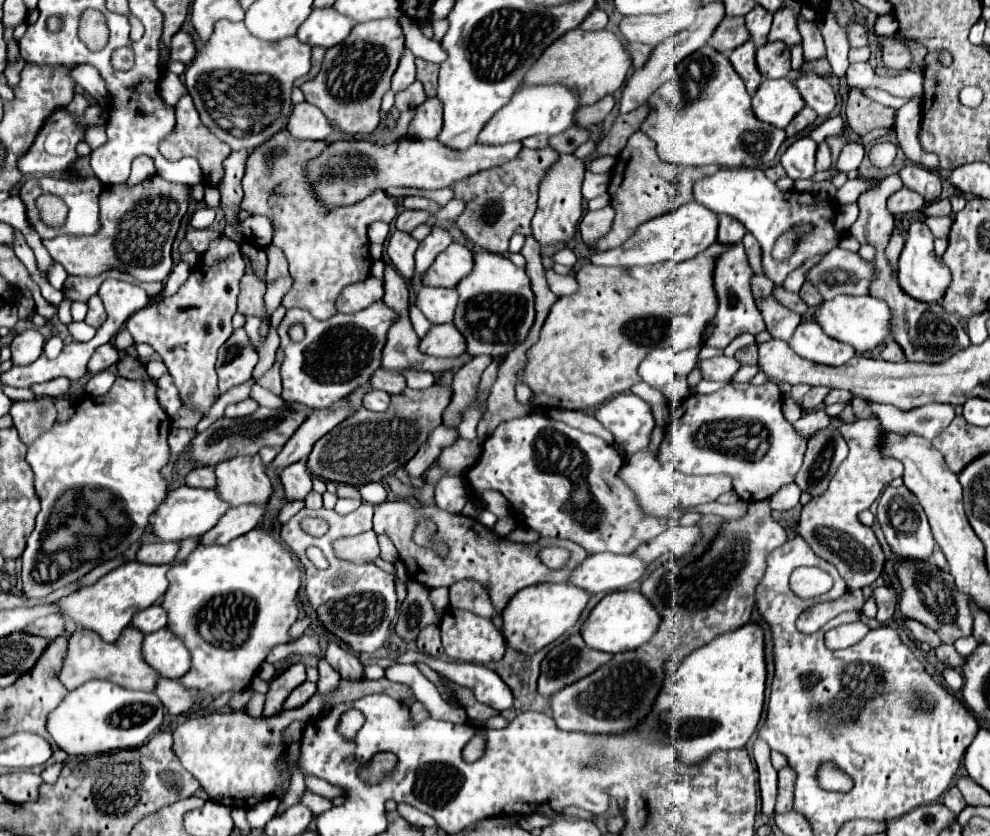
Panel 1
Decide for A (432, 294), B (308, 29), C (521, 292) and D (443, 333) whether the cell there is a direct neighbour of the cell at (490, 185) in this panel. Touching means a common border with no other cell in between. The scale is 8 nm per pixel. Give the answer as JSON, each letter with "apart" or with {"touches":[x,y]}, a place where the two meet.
{"A":"apart","B":"apart","C":{"touches":[492,252]},"D":"apart"}

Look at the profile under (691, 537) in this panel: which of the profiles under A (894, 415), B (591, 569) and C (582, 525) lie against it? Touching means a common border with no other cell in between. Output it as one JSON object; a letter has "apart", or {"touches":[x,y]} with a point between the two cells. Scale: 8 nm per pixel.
{"A":"apart","B":{"touches":[641,558]},"C":{"touches":[652,538]}}

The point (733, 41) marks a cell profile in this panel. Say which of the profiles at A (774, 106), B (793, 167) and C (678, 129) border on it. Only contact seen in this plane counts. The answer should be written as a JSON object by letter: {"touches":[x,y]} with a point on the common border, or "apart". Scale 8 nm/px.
{"A":"apart","B":"apart","C":{"touches":[717,50]}}

